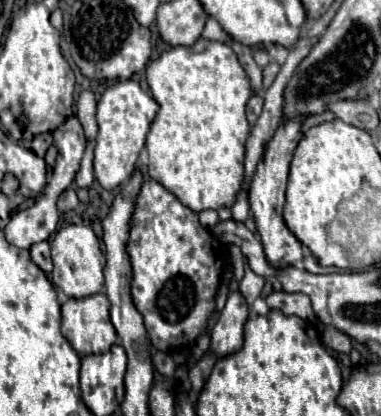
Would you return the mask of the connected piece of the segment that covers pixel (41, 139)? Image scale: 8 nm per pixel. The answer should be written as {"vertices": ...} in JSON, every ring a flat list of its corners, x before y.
{"vertices":[[46,132,46,134,38,134,34,140,32,140,32,150,40,156,40,158,44,158,44,154,46,154,46,150,52,146,52,134,50,132]]}

